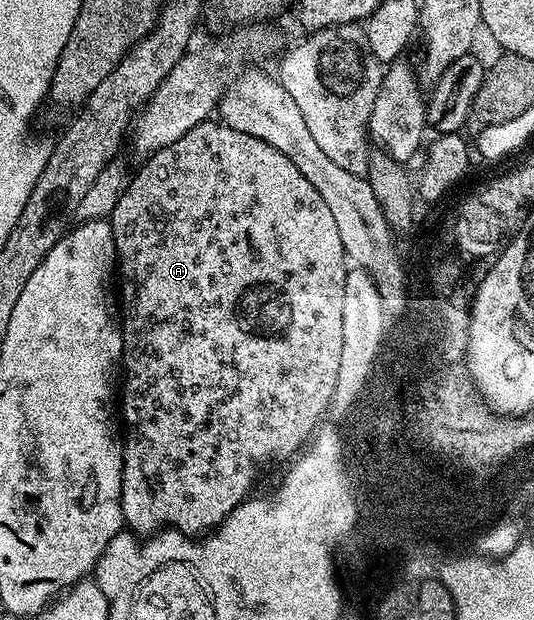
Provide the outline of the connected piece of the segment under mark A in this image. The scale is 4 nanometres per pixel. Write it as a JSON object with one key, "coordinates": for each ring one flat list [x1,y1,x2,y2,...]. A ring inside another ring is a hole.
{"coordinates":[[208,121,189,129,189,133,185,133,185,137,173,141,173,145,161,148,144,163,147,164,136,175,134,172,130,176,123,195,117,201,116,207,109,216,109,222,113,229,113,241,115,242,117,275,118,278,119,275,123,278,123,295,121,291,121,326,123,329,121,419,125,424,125,438,123,439,121,509,123,510,124,524,136,536,150,537,164,529,170,529,181,531,183,534,192,537,199,537,204,533,214,531,219,524,223,523,241,506,252,494,251,486,254,485,255,478,266,467,271,467,274,463,284,462,283,464,286,464,288,461,294,460,308,446,309,440,314,436,320,424,324,422,323,414,328,414,333,389,337,385,337,368,341,366,341,341,343,340,341,337,341,316,344,309,345,279,349,270,349,260,341,245,341,232,337,230,337,224,333,222,333,213,329,213,325,201,321,201,321,193,317,193,317,189,313,189,313,185,309,185,309,181,305,181,305,177,301,177,301,169,297,169,297,165,293,165,293,161,289,161,289,157,285,157,285,153,273,149,273,145,269,145,257,137,249,137,249,133,241,133,222,121]]}

